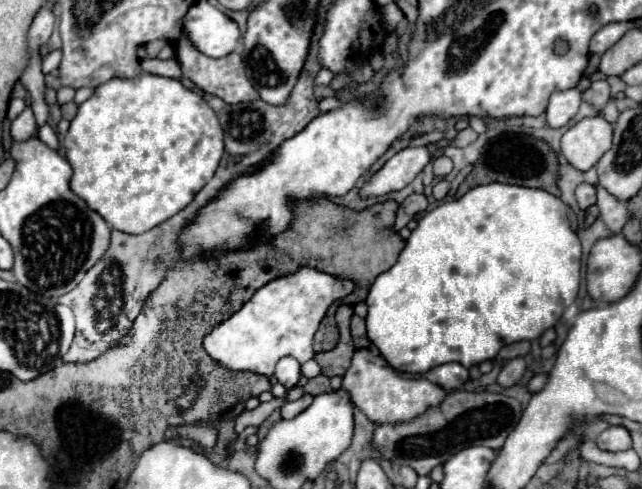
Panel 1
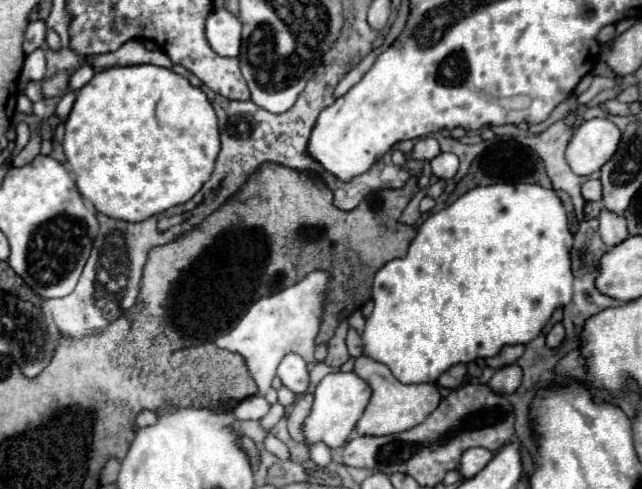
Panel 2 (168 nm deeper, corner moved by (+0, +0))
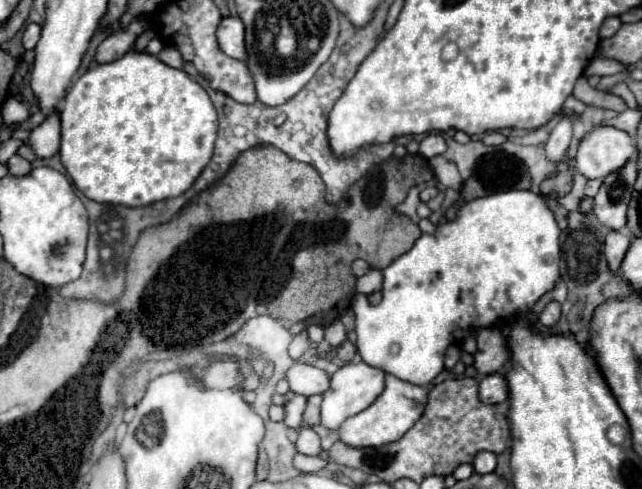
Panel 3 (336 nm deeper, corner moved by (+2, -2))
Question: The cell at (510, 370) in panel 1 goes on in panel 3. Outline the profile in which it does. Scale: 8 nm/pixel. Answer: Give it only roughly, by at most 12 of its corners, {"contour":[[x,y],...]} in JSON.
{"contour":[[501,373],[485,375],[479,397],[485,403],[509,399],[507,379]]}

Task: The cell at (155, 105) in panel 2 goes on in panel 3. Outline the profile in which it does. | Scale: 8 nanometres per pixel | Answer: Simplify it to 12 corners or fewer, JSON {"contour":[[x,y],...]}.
{"contour":[[129,51],[65,95],[61,161],[97,203],[183,195],[217,111]]}

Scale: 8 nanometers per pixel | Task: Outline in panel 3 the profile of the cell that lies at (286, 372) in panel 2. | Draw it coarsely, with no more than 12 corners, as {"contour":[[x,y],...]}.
{"contour":[[293,363],[287,383],[295,395],[329,389],[329,375],[309,363]]}

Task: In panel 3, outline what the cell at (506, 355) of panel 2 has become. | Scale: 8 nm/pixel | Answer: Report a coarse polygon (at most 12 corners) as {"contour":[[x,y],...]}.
{"contour":[[499,329],[477,335],[475,369],[497,373],[511,357]]}

